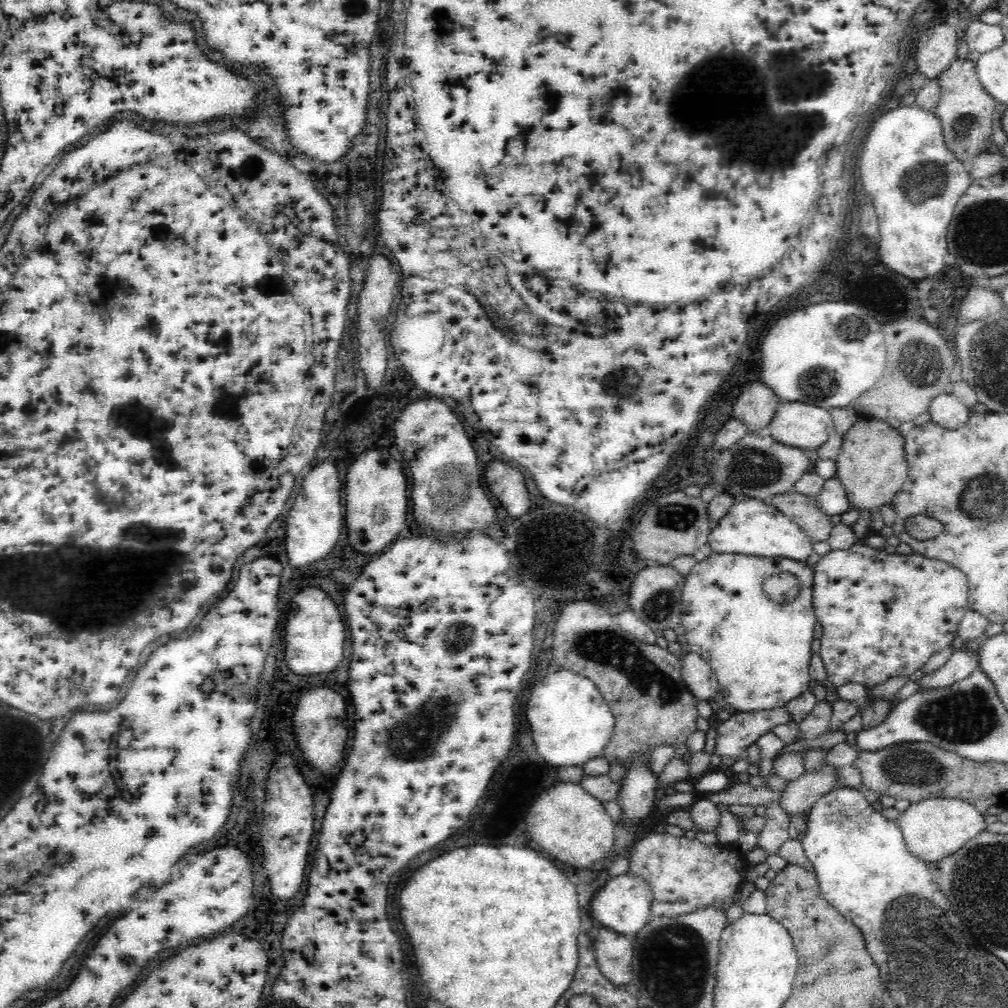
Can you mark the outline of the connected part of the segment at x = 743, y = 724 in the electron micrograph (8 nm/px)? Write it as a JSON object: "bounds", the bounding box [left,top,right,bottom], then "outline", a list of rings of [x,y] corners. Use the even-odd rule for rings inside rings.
{"bounds":[715,707,790,758],"outline":[[[784,707],[758,712],[739,712],[716,727],[715,752],[722,756],[740,758],[758,736],[770,732],[778,724],[788,724],[790,714]]]}

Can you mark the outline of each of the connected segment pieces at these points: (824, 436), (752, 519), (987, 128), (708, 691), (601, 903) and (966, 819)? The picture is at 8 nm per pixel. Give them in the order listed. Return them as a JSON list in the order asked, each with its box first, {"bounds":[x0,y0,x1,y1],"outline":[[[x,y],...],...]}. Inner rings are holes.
[{"bounds":[768,402,835,451],"outline":[[[782,402],[776,407],[772,423],[768,426],[768,434],[778,443],[795,446],[803,451],[812,451],[825,444],[830,437],[830,431],[835,431],[831,414],[827,409],[803,402]]]},{"bounds":[707,498,812,561],"outline":[[[744,498],[735,502],[730,511],[712,527],[707,543],[711,546],[712,552],[754,555],[759,558],[781,556],[806,561],[812,554],[812,541],[806,532],[768,501],[756,498]]]},{"bounds":[934,56,997,162],"outline":[[[958,56],[946,70],[940,73],[937,80],[941,87],[941,94],[934,113],[940,119],[946,147],[962,162],[984,151],[987,152],[987,148],[992,144],[990,139],[992,116],[997,102],[982,87],[976,73],[976,63]]]},{"bounds":[681,652,719,700],"outline":[[[695,652],[681,655],[681,675],[690,692],[699,700],[708,700],[719,692],[719,682],[712,667]]]},{"bounds":[592,872,654,936],"outline":[[[626,872],[615,877],[608,877],[608,882],[600,886],[598,894],[592,898],[592,917],[601,923],[603,928],[614,930],[624,936],[640,932],[649,922],[651,906],[654,901],[652,887],[642,875],[634,875]]]},{"bounds":[898,798,986,862],"outline":[[[929,798],[911,805],[900,813],[898,826],[903,832],[906,848],[918,859],[938,862],[960,850],[968,840],[986,829],[984,814],[964,800],[955,798]]]}]

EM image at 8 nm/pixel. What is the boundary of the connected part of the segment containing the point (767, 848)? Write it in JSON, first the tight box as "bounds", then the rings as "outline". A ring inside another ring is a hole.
{"bounds":[757,801,789,854],"outline":[[[770,801],[766,806],[764,828],[759,832],[757,848],[766,854],[778,854],[781,844],[789,838],[789,816],[780,801]]]}

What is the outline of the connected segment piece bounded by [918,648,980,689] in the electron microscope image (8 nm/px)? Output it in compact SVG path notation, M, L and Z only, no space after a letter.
M965 648L953 649L947 662L931 673L926 673L918 680L918 689L944 688L970 676L980 669L980 657L977 650Z

